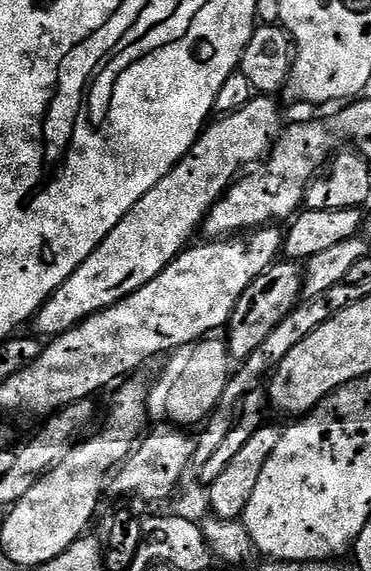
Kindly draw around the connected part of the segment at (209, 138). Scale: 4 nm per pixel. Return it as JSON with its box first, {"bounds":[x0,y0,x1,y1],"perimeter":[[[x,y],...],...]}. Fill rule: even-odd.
{"bounds":[33,94,281,337],"perimeter":[[[256,94],[241,109],[224,114],[219,120],[216,118],[204,127],[203,134],[191,146],[187,156],[168,175],[161,177],[161,181],[157,181],[157,185],[153,185],[153,189],[149,189],[149,193],[145,193],[145,197],[141,197],[141,201],[137,201],[133,209],[129,209],[129,213],[107,234],[105,241],[101,241],[96,251],[36,311],[33,320],[36,331],[34,334],[39,337],[63,335],[70,327],[79,326],[91,315],[117,305],[137,289],[149,285],[149,281],[153,281],[157,273],[166,269],[192,242],[191,234],[202,228],[207,214],[211,212],[217,200],[227,192],[227,188],[235,182],[237,173],[258,164],[270,152],[271,145],[281,130],[279,107],[275,101],[274,98]]]}

